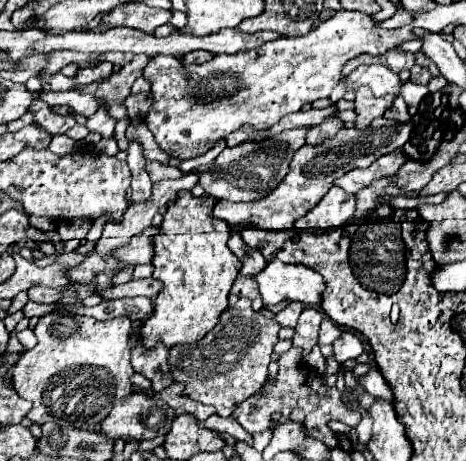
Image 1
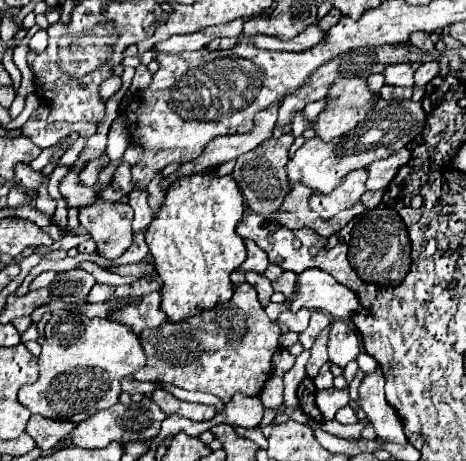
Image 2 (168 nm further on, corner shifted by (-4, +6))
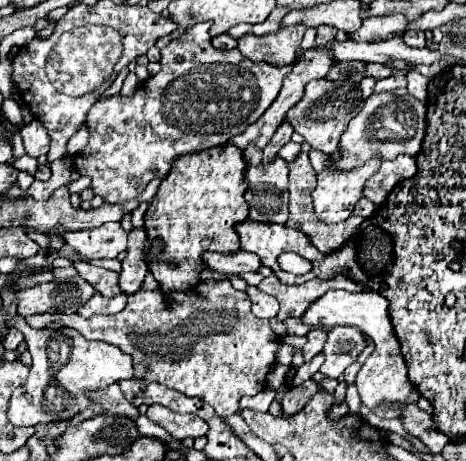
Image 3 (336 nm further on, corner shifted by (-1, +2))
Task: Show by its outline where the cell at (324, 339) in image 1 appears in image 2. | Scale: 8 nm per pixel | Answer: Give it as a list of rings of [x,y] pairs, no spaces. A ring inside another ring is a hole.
[[[330,326],[326,330],[320,332],[320,336],[316,338],[314,346],[312,346],[312,356],[308,360],[308,366],[306,366],[306,374],[310,378],[316,378],[320,368],[328,362],[328,340],[330,340]]]

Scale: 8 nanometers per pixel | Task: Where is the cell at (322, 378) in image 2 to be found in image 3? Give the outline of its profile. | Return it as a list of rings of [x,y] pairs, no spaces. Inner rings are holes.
[[[307,380],[305,384],[301,384],[297,388],[289,388],[281,400],[281,410],[291,416],[291,414],[299,412],[317,392],[319,392],[319,388],[317,388],[317,382],[313,382],[313,380]]]

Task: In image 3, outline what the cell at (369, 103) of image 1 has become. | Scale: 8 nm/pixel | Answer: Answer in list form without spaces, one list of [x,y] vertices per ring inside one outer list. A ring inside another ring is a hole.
[[[313,80],[307,84],[303,100],[287,112],[285,120],[293,126],[295,132],[305,136],[311,148],[323,154],[331,154],[337,150],[337,144],[339,144],[337,138],[347,130],[347,124],[355,118],[355,112],[359,112],[359,106],[363,106],[359,84]]]

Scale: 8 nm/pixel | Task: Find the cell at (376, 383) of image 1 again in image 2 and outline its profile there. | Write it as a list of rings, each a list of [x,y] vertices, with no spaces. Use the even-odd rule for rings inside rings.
[[[362,352],[362,354],[356,358],[356,362],[358,362],[358,368],[360,368],[364,374],[370,374],[370,372],[376,372],[376,370],[378,370],[378,362],[376,362],[374,358],[370,358],[366,352]]]

